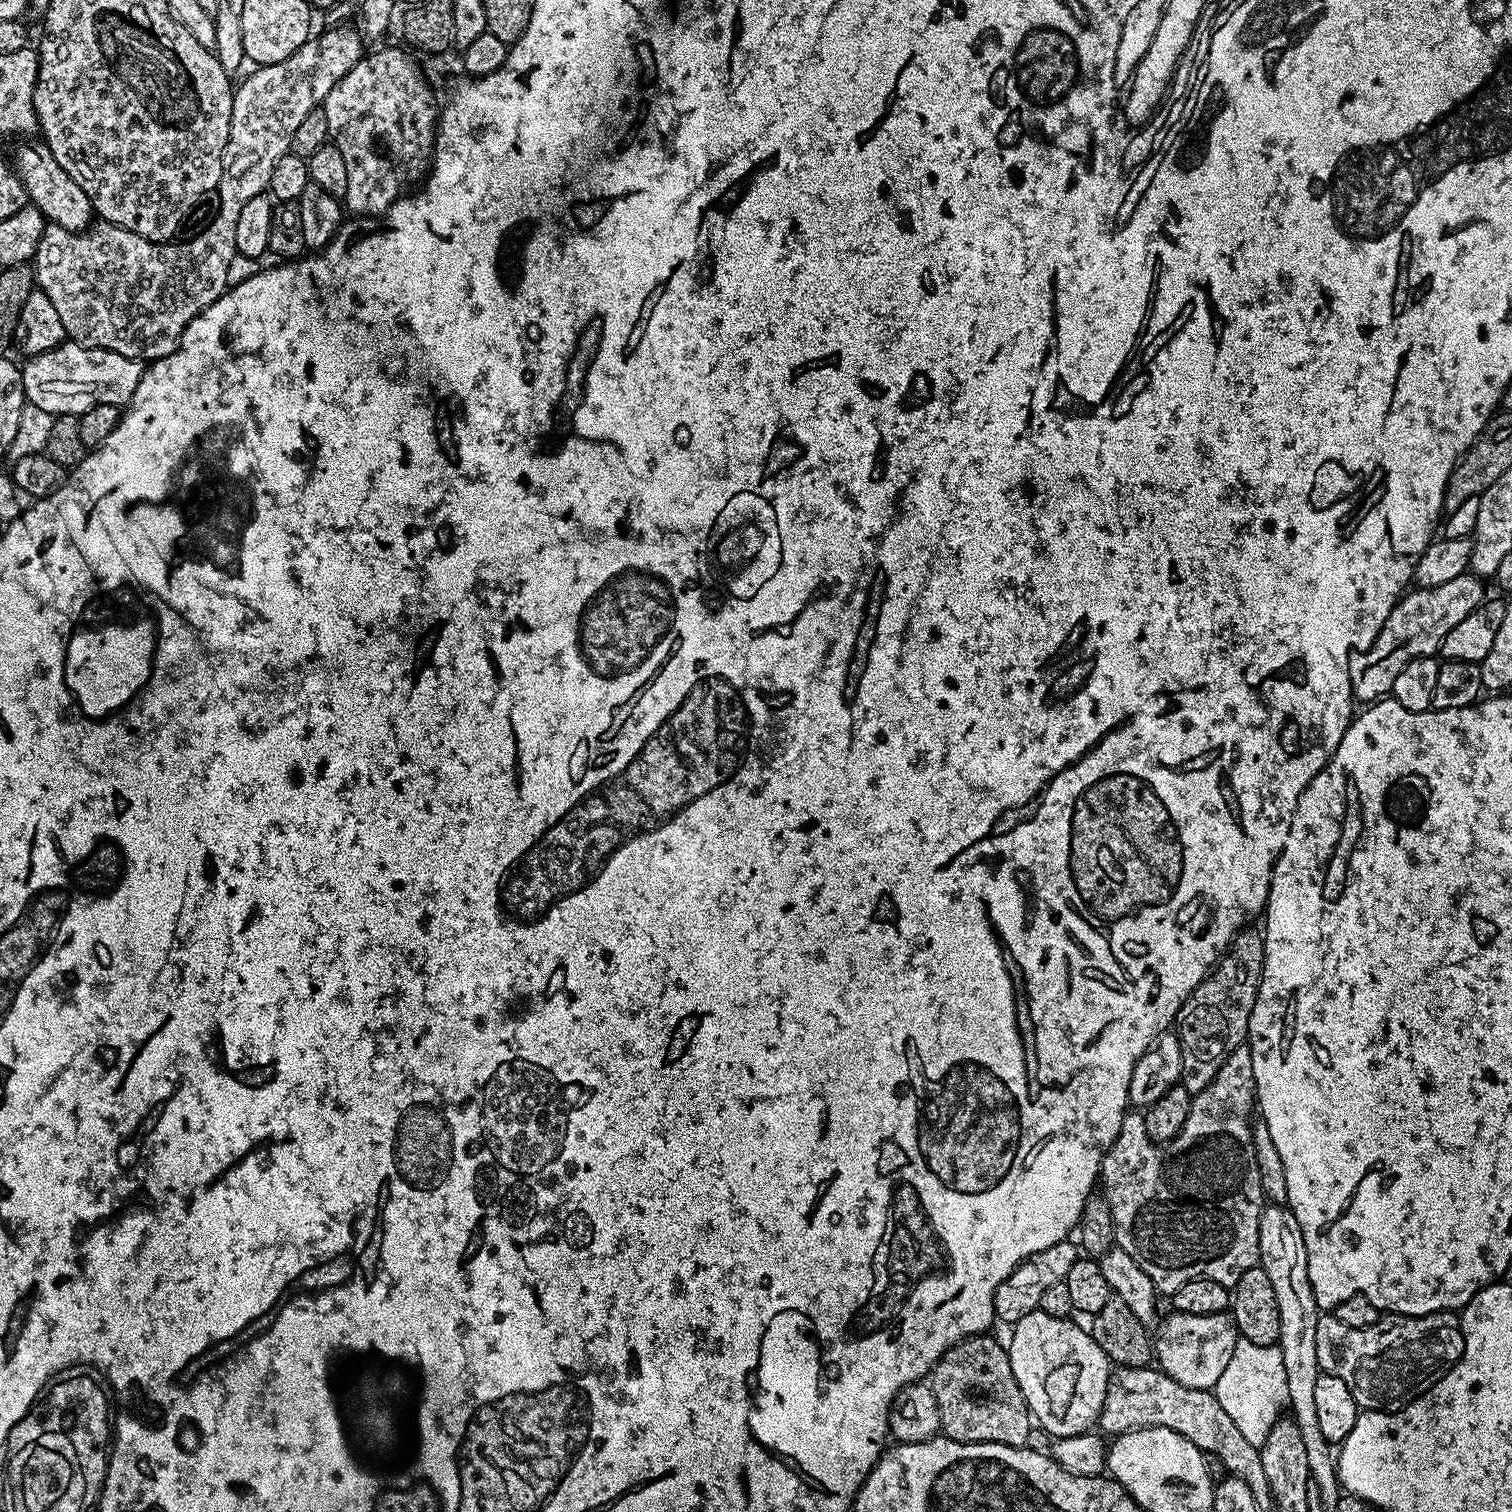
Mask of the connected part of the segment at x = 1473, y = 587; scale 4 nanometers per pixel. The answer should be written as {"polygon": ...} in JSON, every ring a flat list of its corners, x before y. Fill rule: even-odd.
{"polygon":[[1465,574,1458,578,1450,578,1450,582,1442,582,1442,586,1417,587,1416,592,1405,591,1394,606,1390,618,1386,618,1386,626,1382,626,1378,638,1374,638,1374,642,1365,652,1353,655,1350,662,1353,697,1357,701,1364,700,1363,702,1375,702,1387,697,1394,686,1394,678,1398,678,1398,670,1402,670,1402,666,1406,666,1406,662,1423,656,1436,656,1446,634,1450,634,1450,630,1454,630,1454,626,1458,626,1458,622,1462,622,1462,618,1466,618,1466,614,1470,614,1476,607,1484,603,1486,599,1484,584,1485,581,1481,577,1475,574]]}

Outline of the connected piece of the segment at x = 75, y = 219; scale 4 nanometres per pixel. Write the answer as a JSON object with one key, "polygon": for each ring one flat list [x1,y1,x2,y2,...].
{"polygon":[[47,144,18,145,14,167,28,192,31,207,37,208,48,224,57,224,71,232,83,232,93,223,92,203,90,198,86,198,86,190,82,190,82,186,78,186,78,182,74,182,74,178,70,178,62,166,58,166,58,158,50,154]]}

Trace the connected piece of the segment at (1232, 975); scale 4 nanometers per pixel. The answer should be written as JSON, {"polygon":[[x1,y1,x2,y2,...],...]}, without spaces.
{"polygon":[[1252,926,1245,927,1232,939,1228,951,1216,961,1216,967,1184,1001,1178,1017,1178,1035,1182,1050,1180,1084,1186,1091,1195,1094,1206,1090,1206,1086,1214,1082,1214,1074,1218,1074,1228,1054,1245,1043,1263,972,1263,935,1257,929,1255,932]]}

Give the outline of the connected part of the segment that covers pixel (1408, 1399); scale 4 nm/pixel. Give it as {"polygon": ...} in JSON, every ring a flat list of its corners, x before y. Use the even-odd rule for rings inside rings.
{"polygon":[[1455,1311,1435,1312,1425,1316,1381,1315,1380,1321,1365,1328,1346,1326,1334,1314,1322,1314,1318,1318,1318,1362,1321,1372,1334,1374,1350,1386,1357,1409,1370,1412,1398,1412,1418,1399,1430,1386,1439,1382,1460,1360,1464,1353,1464,1335,1460,1329,1460,1317]]}

